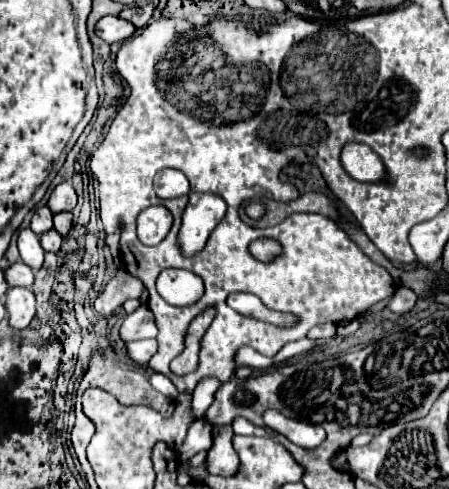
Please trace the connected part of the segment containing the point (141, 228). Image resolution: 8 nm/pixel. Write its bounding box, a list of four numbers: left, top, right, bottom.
[138,206,173,246]

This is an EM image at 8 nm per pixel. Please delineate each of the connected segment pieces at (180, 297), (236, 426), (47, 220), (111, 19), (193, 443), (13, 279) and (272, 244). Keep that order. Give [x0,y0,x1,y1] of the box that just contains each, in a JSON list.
[[156,268,204,307],[232,417,254,435],[30,206,52,236],[96,16,136,44],[178,418,212,460],[4,260,34,288],[250,238,280,262]]

